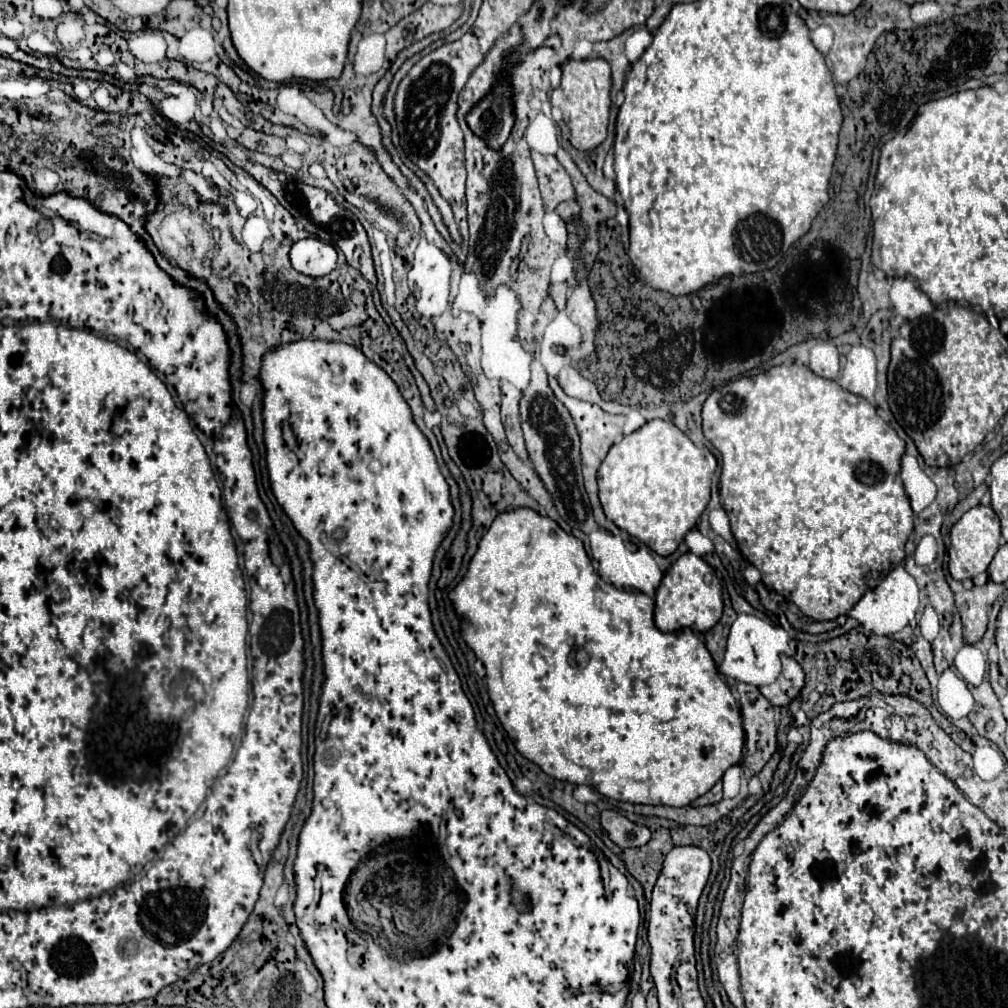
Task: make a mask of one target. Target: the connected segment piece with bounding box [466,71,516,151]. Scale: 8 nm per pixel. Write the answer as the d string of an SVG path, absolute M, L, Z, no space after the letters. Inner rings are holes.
M498 71L492 89L468 111L466 123L476 137L488 143L488 147L500 151L512 133L514 121L514 87L508 73Z

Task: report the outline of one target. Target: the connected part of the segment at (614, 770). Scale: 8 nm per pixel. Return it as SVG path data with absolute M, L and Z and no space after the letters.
M528 507L498 513L490 529L478 541L478 549L468 563L464 579L450 591L450 601L456 615L460 617L460 631L464 641L486 667L488 693L504 731L508 733L508 737L514 739L516 751L536 763L546 775L574 785L588 785L616 801L686 807L696 797L710 791L714 783L722 779L724 771L730 765L742 761L744 729L738 703L728 685L724 683L722 675L718 673L716 663L712 661L704 641L698 639L690 629L680 629L672 633L662 633L660 629L656 629L652 597L640 591L624 591L604 583L594 571L582 547L582 541L560 529L560 525L550 517L544 517Z

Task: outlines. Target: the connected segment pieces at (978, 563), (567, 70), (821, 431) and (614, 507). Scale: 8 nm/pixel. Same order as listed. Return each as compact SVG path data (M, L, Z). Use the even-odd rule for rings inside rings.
M976 505L966 511L950 531L950 549L948 549L948 571L956 581L974 579L978 573L984 573L994 559L1000 547L1000 519L992 507Z
M570 59L562 71L562 85L552 93L552 105L562 109L564 123L570 129L570 143L576 149L596 149L606 139L610 113L610 67L604 59Z
M776 365L764 373L742 377L738 381L726 383L722 389L712 391L702 405L702 429L706 439L722 455L720 497L722 507L730 517L730 527L740 551L752 565L756 565L762 575L762 583L780 593L786 601L794 603L806 617L816 621L828 621L846 615L866 591L874 589L888 575L888 571L892 571L892 567L898 567L904 561L904 545L912 531L914 511L910 507L910 499L902 483L896 481L896 477L900 473L900 457L904 453L906 443L876 413L876 407L870 401L844 391L832 379L814 375L806 365Z
M652 419L638 431L626 435L620 443L612 445L606 459L598 469L600 503L606 517L632 537L646 543L658 555L670 555L684 535L694 529L698 517L711 498L712 473L716 471L716 457L708 449L696 447L674 423Z

